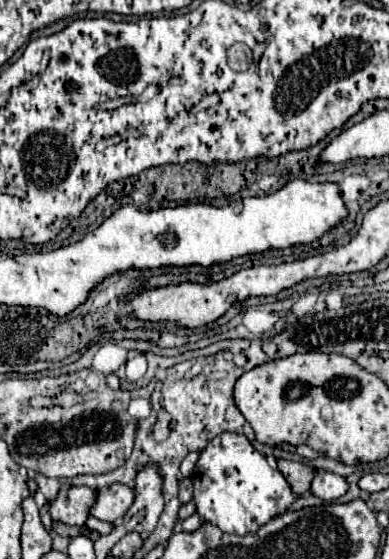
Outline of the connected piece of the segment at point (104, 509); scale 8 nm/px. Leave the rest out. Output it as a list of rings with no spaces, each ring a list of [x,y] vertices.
[[[112,484],[106,490],[98,492],[98,504],[92,508],[92,516],[104,522],[118,522],[124,518],[128,508],[134,502],[134,490],[124,484]]]

